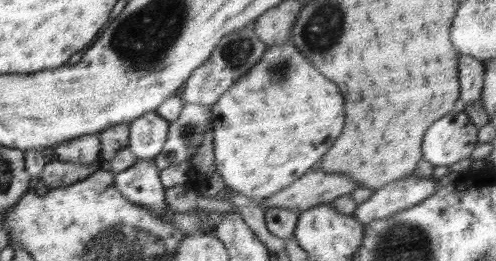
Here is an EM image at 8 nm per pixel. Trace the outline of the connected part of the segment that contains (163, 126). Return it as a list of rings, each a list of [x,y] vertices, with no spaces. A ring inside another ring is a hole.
[[[152,110],[129,123],[128,148],[137,159],[151,159],[162,153],[169,122]]]

